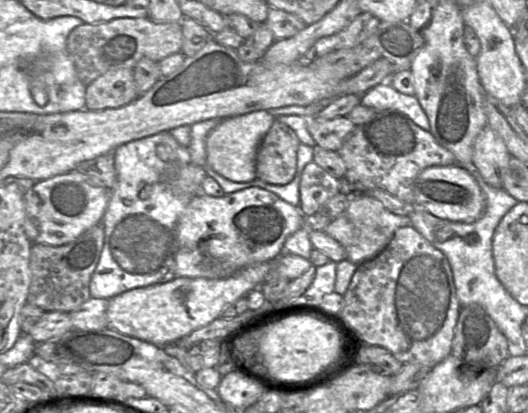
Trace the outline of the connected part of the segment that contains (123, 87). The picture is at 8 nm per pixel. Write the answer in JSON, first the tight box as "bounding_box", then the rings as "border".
{"bounding_box":[86,69,139,110],"border":[[[118,69],[96,78],[86,89],[86,110],[123,107],[139,97],[133,69]]]}

